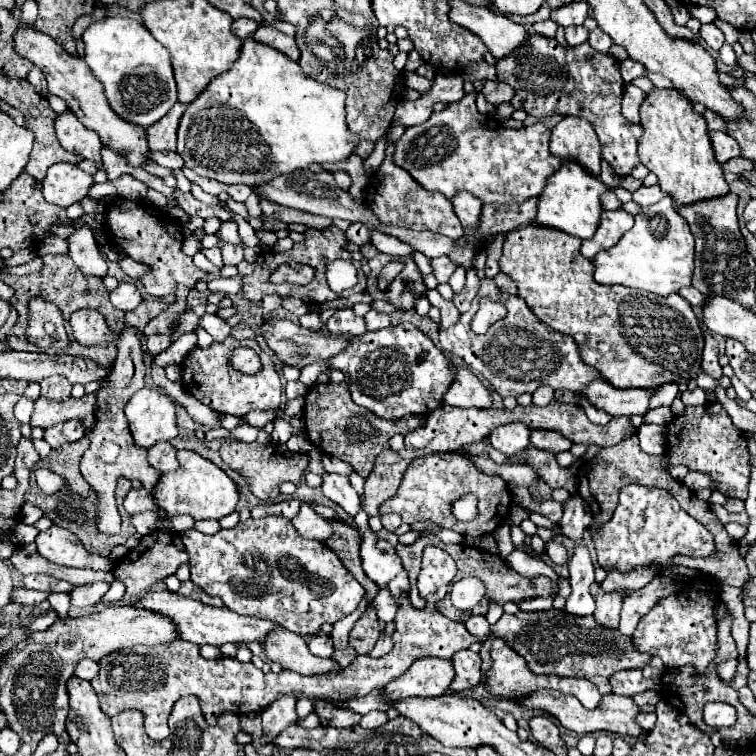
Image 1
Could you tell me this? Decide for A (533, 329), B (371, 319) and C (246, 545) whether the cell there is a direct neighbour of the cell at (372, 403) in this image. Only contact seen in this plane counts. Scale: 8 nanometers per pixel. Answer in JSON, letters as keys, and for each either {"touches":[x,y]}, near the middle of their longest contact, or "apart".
{"A":{"touches":[443,350]},"B":{"touches":[378,329]},"C":"apart"}

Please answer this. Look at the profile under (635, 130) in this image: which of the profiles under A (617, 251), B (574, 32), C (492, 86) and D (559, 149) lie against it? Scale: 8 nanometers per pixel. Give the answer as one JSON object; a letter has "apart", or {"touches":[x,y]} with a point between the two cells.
{"A":"apart","B":{"touches":[577,45]},"C":{"touches":[507,85]},"D":{"touches":[593,129]}}

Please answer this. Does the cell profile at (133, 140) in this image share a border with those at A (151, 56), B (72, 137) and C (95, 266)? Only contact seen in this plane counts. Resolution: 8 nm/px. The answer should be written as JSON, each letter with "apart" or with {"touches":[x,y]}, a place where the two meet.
{"A":{"touches":[107,98]},"B":{"touches":[87,127]},"C":"apart"}

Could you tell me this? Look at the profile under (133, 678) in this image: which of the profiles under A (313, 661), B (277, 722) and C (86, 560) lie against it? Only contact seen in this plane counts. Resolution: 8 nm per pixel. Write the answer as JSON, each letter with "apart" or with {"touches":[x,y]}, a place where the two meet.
{"A":{"touches":[313,674]},"B":{"touches":[275,700]},"C":"apart"}

